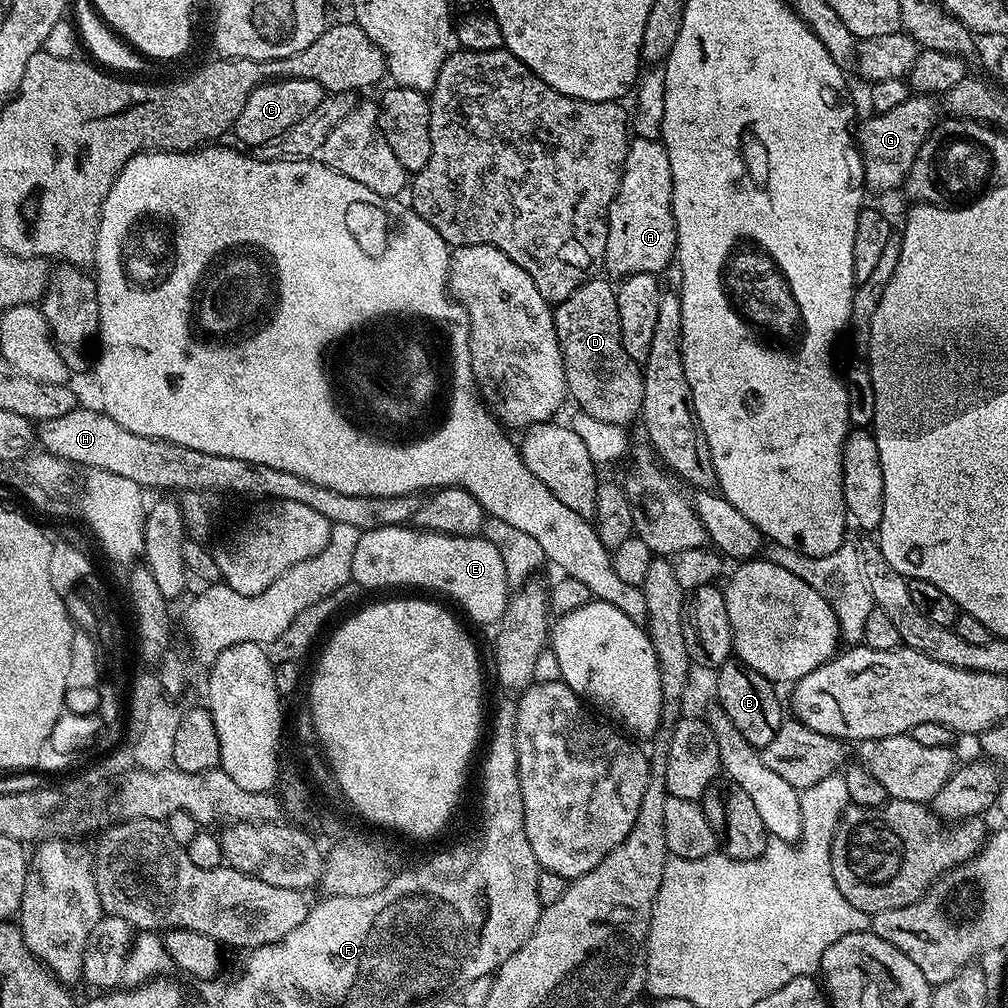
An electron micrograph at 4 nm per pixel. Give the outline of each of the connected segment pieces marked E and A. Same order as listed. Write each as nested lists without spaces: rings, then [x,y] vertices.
[[[402,524],[360,533],[352,580],[364,590],[413,584],[416,588],[445,592],[460,603],[461,610],[476,624],[495,625],[504,616],[510,599],[502,554],[483,535],[447,536],[444,532],[425,532],[423,528]]]
[[[636,136],[629,143],[624,173],[608,211],[603,271],[612,278],[639,272],[660,274],[676,254],[676,223],[672,213],[670,158],[659,139]]]

